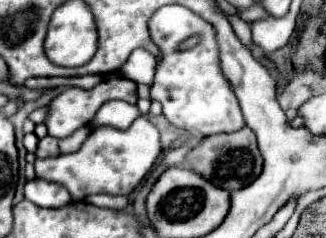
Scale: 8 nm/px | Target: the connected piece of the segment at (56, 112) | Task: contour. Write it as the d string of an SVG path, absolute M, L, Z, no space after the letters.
M111 78L111 80L105 80L101 84L97 84L95 88L91 90L83 90L83 88L67 88L63 94L59 94L51 104L49 104L49 114L47 114L47 120L45 120L45 126L49 130L49 136L55 136L55 138L67 138L69 134L73 134L77 128L81 126L87 126L97 110L109 102L109 100L123 100L123 102L129 102L129 104L137 104L137 84L133 80L127 80L127 78Z

